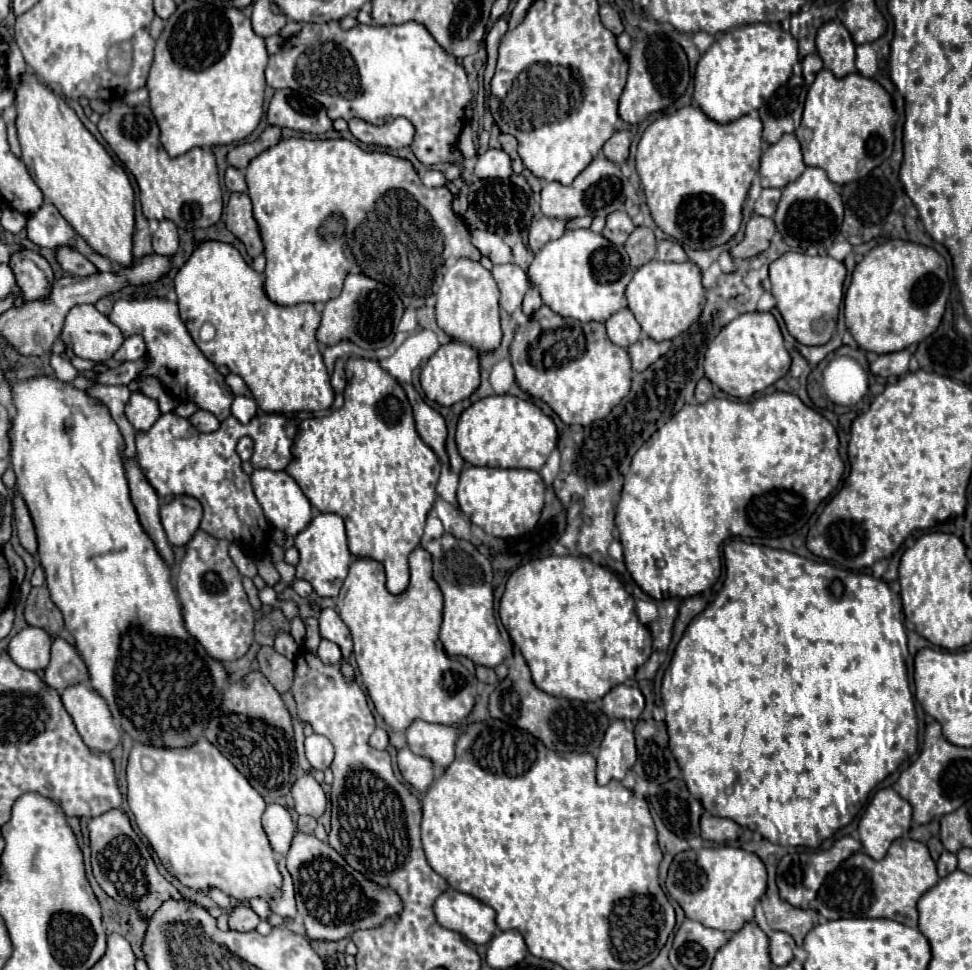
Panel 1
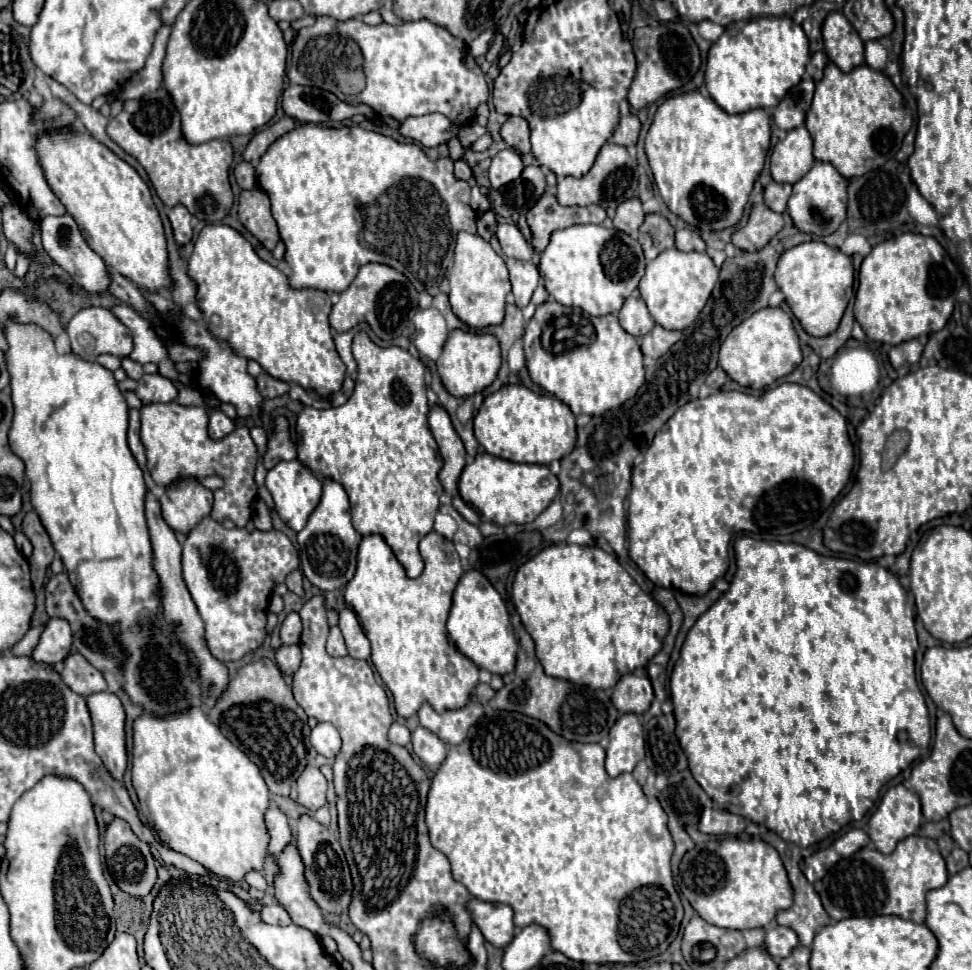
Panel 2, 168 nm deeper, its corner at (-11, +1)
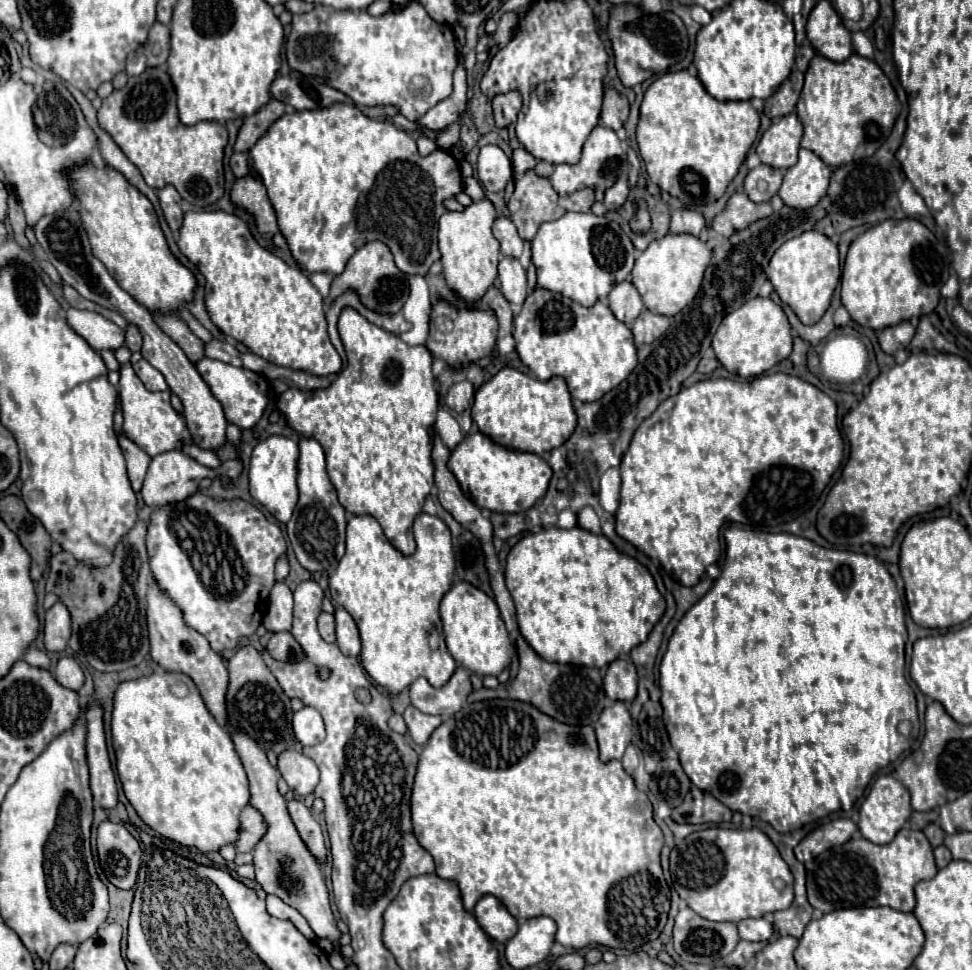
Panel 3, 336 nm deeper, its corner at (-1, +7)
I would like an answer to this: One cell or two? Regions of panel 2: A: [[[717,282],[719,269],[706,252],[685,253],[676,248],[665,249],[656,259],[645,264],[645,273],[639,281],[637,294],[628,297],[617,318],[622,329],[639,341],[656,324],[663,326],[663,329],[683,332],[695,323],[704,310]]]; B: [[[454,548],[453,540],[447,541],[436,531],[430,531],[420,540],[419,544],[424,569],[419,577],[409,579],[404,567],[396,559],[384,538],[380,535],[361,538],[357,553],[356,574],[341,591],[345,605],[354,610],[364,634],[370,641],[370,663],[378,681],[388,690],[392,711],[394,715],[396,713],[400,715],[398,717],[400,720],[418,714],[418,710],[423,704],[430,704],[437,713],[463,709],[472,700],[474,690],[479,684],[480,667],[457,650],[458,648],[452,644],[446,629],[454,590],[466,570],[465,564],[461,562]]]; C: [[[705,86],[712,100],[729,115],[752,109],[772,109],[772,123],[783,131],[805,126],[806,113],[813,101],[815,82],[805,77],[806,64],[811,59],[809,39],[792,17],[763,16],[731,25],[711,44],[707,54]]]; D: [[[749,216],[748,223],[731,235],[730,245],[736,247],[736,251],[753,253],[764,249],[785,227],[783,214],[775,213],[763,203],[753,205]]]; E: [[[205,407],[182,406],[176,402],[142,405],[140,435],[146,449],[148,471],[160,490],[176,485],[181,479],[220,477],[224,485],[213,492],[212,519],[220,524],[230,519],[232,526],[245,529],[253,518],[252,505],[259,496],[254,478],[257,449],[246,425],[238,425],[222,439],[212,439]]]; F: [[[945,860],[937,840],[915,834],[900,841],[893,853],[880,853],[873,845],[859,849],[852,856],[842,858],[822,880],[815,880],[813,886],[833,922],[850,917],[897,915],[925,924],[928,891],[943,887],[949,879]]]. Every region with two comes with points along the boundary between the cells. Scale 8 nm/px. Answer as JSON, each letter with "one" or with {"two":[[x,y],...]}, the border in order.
{"A":{"two":[[636,294],[645,302],[649,314],[657,323]]},"B":"one","C":{"two":[[804,77],[779,100],[773,109]]},"D":"one","E":"one","F":"one"}

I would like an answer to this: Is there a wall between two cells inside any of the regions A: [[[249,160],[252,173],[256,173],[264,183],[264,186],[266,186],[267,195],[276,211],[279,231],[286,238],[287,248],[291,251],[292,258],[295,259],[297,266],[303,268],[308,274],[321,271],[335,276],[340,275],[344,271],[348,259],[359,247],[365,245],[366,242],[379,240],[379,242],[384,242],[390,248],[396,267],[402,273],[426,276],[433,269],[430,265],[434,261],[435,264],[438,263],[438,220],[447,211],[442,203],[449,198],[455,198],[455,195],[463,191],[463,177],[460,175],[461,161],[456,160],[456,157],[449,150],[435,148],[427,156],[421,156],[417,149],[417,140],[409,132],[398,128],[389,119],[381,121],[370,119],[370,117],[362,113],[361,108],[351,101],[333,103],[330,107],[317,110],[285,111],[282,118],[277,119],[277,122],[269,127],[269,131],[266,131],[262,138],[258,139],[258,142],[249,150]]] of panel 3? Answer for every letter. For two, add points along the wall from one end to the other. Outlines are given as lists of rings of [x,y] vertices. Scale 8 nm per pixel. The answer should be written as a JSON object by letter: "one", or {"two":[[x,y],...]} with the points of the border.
{"A":"one"}

